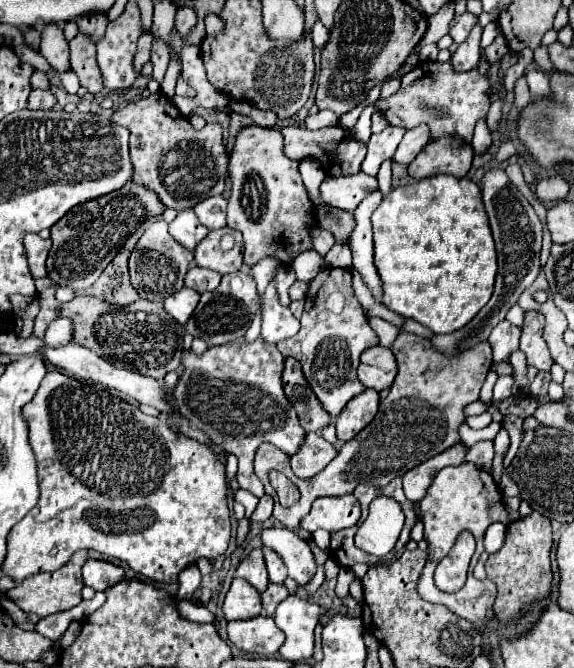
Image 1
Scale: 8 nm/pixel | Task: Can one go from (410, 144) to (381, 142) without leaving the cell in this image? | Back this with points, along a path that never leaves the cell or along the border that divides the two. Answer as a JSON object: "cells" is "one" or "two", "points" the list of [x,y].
{"cells":"two","points":[[392,159],[393,153],[397,151],[397,147],[399,147],[399,143],[401,143],[401,139],[403,139],[403,137],[405,136],[406,131]]}

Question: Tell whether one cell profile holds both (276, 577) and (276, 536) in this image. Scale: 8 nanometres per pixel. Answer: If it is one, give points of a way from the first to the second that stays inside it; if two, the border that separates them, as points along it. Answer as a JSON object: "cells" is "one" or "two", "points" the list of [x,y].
{"cells":"two","points":[[263,545],[266,545],[267,547],[274,549],[279,554],[279,557],[285,562],[285,565],[287,566],[288,576]]}

